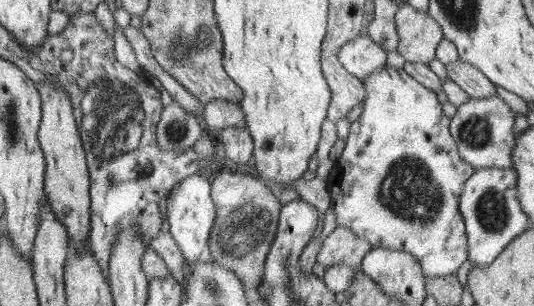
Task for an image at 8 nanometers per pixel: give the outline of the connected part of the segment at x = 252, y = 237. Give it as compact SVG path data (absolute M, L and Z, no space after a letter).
M221 169L209 181L210 197L215 207L215 218L207 239L210 255L217 265L239 278L243 290L257 288L277 228L281 208L278 195L258 177L250 177L242 170L231 173Z

